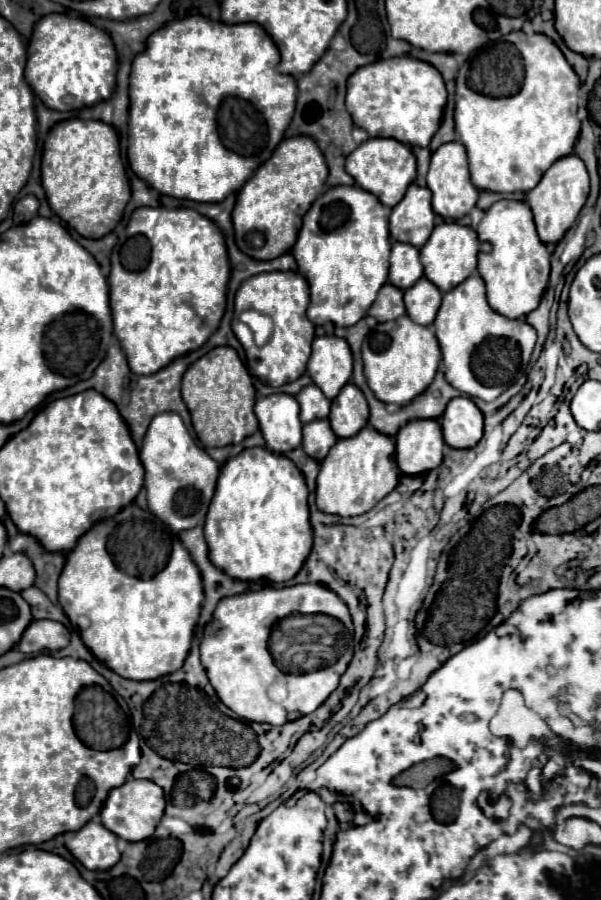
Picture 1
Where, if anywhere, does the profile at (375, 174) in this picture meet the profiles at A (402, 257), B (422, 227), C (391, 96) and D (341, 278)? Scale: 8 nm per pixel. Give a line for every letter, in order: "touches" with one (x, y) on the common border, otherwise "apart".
A: apart
B: touches (403, 194)
C: touches (392, 138)
D: touches (373, 193)

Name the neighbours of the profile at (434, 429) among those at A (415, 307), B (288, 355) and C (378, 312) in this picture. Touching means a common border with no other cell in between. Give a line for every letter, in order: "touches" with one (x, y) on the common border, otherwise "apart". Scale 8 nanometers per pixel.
A: apart
B: apart
C: apart

